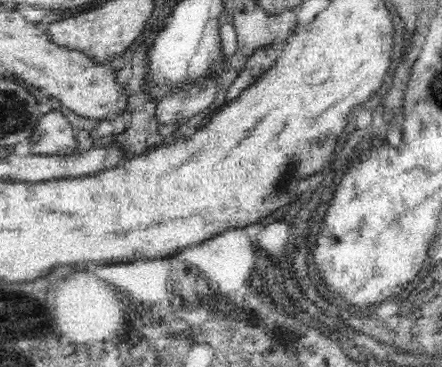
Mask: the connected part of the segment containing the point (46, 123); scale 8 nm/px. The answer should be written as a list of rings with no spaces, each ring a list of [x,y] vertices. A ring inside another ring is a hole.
[[[53,110],[52,113],[44,115],[34,132],[33,140],[29,140],[29,154],[42,156],[66,156],[78,152],[78,133],[76,128],[70,124],[68,118],[60,111]]]

